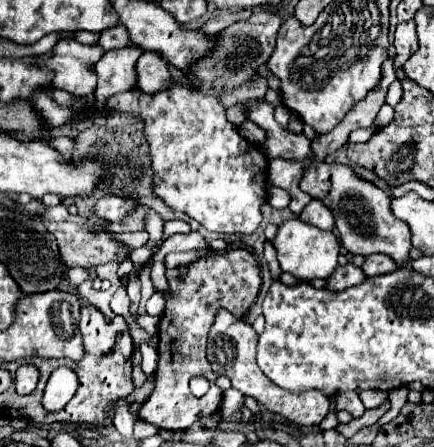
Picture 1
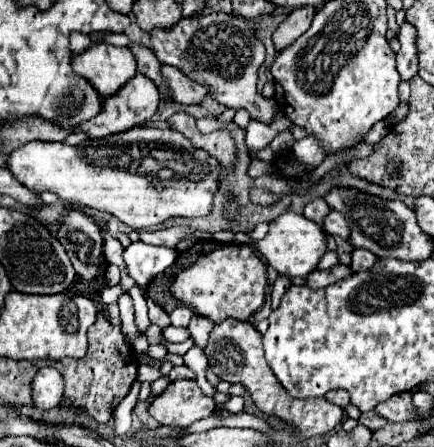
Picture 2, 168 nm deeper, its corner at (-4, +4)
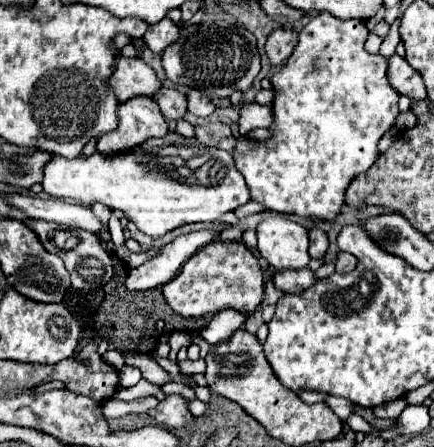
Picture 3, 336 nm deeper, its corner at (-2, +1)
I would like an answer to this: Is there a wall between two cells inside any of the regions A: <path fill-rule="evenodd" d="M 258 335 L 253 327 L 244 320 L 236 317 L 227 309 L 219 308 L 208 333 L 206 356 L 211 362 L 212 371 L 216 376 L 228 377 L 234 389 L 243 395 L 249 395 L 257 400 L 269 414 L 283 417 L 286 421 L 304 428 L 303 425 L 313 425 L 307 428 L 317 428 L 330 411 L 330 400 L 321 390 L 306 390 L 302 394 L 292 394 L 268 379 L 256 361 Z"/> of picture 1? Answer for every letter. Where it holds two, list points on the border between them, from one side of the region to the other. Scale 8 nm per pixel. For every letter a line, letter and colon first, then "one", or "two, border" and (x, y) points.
A: one

